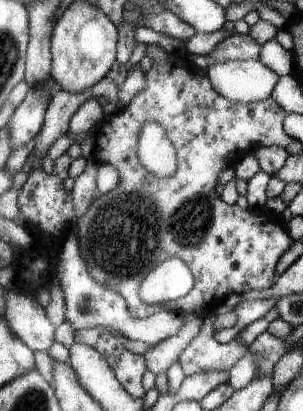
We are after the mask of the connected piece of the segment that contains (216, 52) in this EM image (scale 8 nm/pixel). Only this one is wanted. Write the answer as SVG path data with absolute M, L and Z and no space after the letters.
M232 34L224 38L220 44L214 46L214 50L206 56L208 62L250 62L260 56L262 44L252 38L250 34Z

